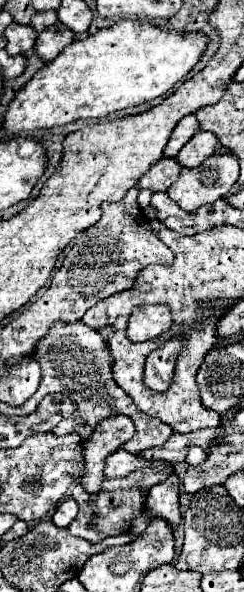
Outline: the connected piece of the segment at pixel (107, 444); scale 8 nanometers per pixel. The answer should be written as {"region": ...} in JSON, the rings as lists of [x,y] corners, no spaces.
{"region":[[[112,414],[104,420],[100,420],[90,438],[82,440],[84,448],[84,474],[80,478],[80,486],[90,492],[98,494],[100,486],[104,482],[104,466],[106,458],[120,450],[124,442],[128,442],[134,436],[134,424],[124,414]]]}

